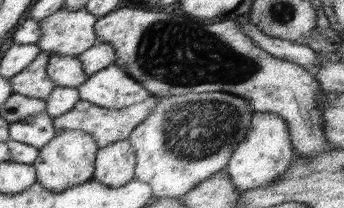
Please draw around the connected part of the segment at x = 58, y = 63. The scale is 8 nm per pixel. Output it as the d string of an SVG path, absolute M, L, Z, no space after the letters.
M55 53L49 54L46 71L56 86L67 88L80 87L89 77L78 57Z

